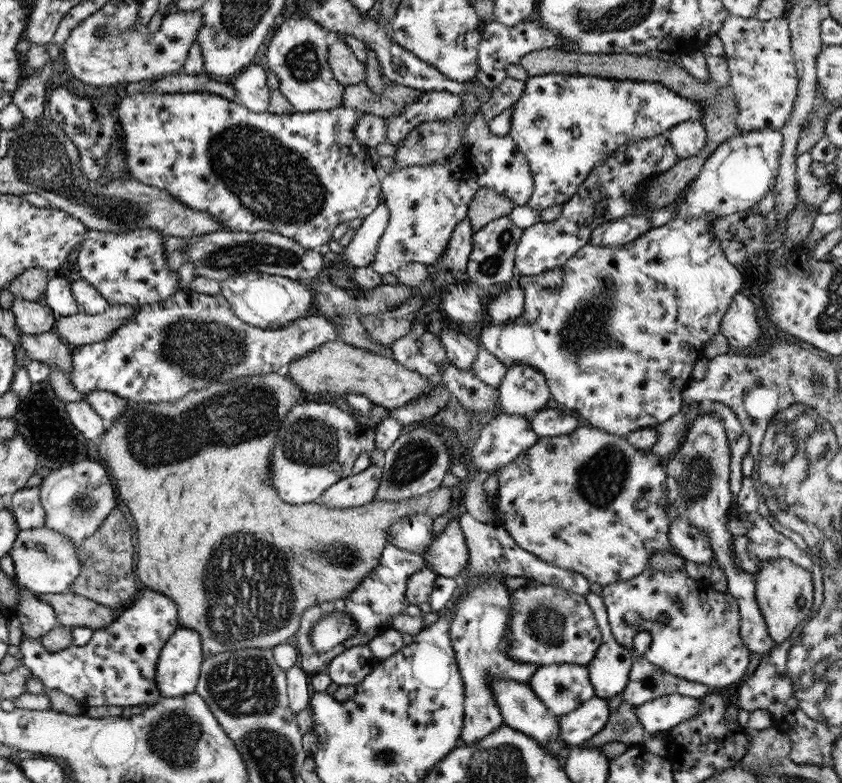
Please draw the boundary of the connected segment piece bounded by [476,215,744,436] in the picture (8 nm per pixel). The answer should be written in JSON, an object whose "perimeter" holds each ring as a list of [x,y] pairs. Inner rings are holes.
{"perimeter":[[[700,215],[700,217],[676,217],[673,221],[669,221],[667,224],[664,224],[664,226],[660,226],[660,228],[651,228],[651,230],[648,230],[647,233],[644,233],[642,236],[639,236],[636,238],[636,240],[633,240],[631,243],[618,245],[617,247],[605,246],[605,247],[598,247],[597,245],[593,244],[585,244],[583,248],[574,253],[574,256],[571,256],[567,263],[564,266],[564,280],[561,287],[557,289],[547,289],[543,286],[540,286],[538,284],[534,284],[534,282],[524,282],[524,284],[520,284],[519,279],[519,285],[523,290],[525,294],[525,301],[523,306],[522,314],[519,316],[517,320],[509,321],[508,323],[505,323],[501,326],[499,325],[490,325],[484,329],[481,329],[479,332],[480,335],[477,336],[476,342],[480,342],[480,345],[484,347],[484,349],[488,349],[492,355],[496,356],[496,359],[498,361],[505,364],[506,367],[509,367],[510,365],[530,365],[538,371],[540,371],[544,378],[546,379],[546,382],[548,383],[549,390],[551,392],[551,397],[558,402],[560,407],[563,408],[570,408],[570,410],[574,410],[578,413],[578,416],[582,416],[584,419],[588,420],[588,422],[592,425],[592,427],[598,428],[599,430],[602,430],[604,432],[608,432],[612,435],[618,435],[618,436],[626,436],[630,432],[646,428],[646,427],[657,427],[658,424],[661,424],[662,422],[665,422],[666,420],[669,420],[670,417],[675,416],[678,413],[682,412],[682,403],[683,403],[683,389],[687,386],[689,381],[692,379],[692,369],[694,368],[694,364],[696,364],[696,361],[698,360],[698,356],[702,356],[703,348],[706,346],[706,343],[710,342],[710,337],[712,335],[716,334],[716,332],[720,331],[720,325],[722,325],[722,317],[726,315],[726,311],[728,311],[728,307],[730,307],[730,303],[732,303],[732,297],[736,295],[736,293],[741,292],[742,284],[744,284],[744,276],[742,273],[740,273],[740,269],[737,268],[736,265],[733,265],[726,259],[726,255],[724,255],[724,251],[720,249],[720,241],[718,241],[718,237],[711,236],[709,234],[713,230],[711,230],[711,227],[715,224],[715,221],[717,220],[716,217],[708,217],[708,215]]]}

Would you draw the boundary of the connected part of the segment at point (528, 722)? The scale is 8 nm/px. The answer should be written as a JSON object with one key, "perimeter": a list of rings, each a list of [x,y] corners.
{"perimeter":[[[490,678],[492,679],[493,692],[498,707],[502,713],[504,723],[514,730],[518,730],[538,742],[552,744],[560,740],[560,723],[558,717],[544,705],[538,696],[534,695],[527,683],[516,682],[510,678]]]}

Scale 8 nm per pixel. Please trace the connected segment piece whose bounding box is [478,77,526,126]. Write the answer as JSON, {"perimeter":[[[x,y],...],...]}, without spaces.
{"perimeter":[[[506,77],[502,81],[497,88],[497,93],[493,94],[488,102],[482,103],[478,111],[484,116],[488,126],[494,117],[512,106],[520,98],[525,86],[525,81],[519,81],[512,77]]]}

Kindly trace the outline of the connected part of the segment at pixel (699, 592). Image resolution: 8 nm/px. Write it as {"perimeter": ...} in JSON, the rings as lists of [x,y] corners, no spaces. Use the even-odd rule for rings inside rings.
{"perimeter":[[[647,567],[630,580],[603,586],[601,596],[607,608],[607,619],[612,634],[618,643],[627,649],[632,649],[636,632],[648,632],[651,636],[651,643],[644,657],[664,672],[690,682],[705,684],[712,689],[730,686],[734,682],[739,684],[744,680],[751,652],[740,638],[741,618],[736,599],[731,594],[706,590],[704,584],[700,584],[700,581],[690,577],[685,569],[658,572],[658,570]],[[628,614],[640,616],[640,620],[646,625],[638,626],[638,630],[626,626]]]}

